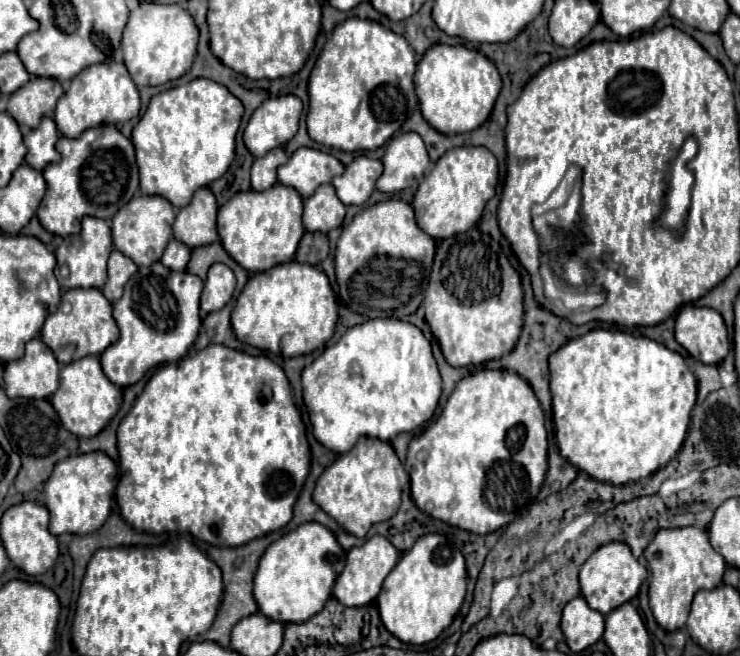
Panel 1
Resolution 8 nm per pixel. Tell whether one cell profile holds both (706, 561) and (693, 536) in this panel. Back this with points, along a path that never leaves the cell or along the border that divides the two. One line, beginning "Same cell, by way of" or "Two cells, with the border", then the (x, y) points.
Same cell, by way of (701, 554)

